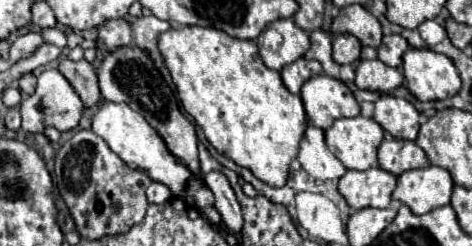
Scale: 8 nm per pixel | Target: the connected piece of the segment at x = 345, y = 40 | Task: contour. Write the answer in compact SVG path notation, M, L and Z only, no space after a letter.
M338 35L332 41L332 57L336 63L354 63L360 57L360 41L354 35Z

